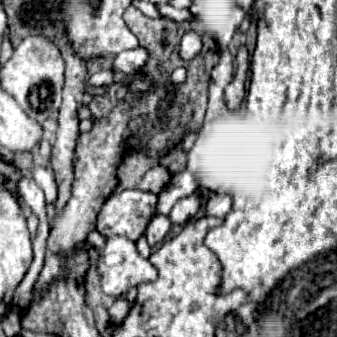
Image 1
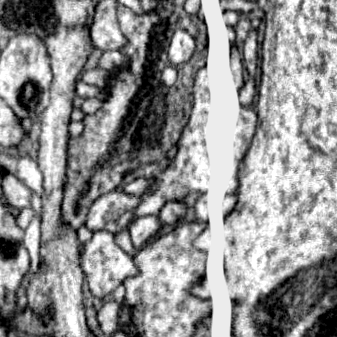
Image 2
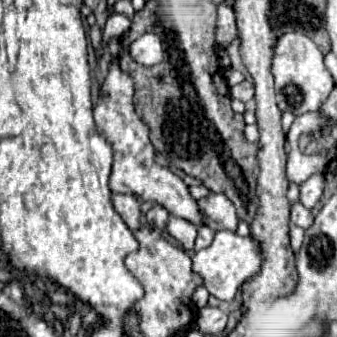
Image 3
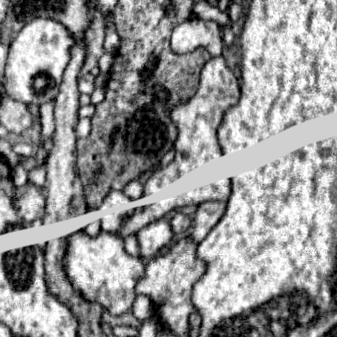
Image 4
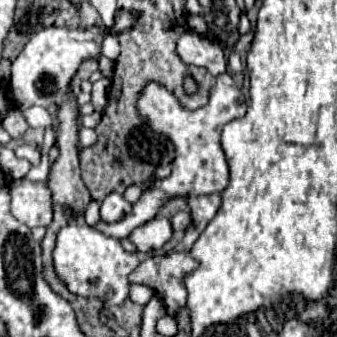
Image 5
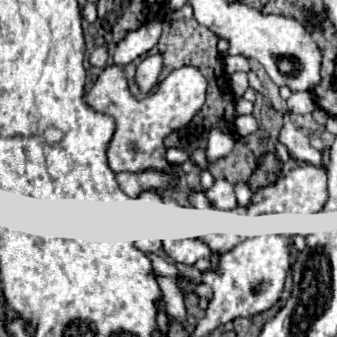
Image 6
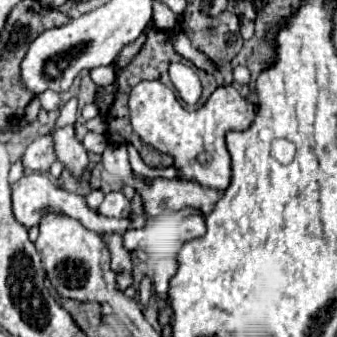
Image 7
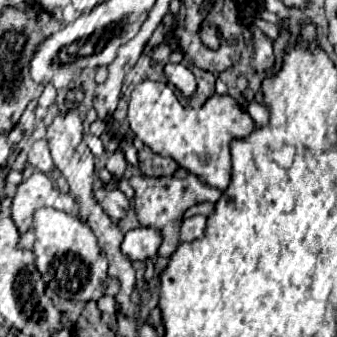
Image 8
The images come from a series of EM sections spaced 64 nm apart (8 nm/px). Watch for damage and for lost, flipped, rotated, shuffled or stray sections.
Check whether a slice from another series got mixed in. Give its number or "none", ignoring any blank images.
none

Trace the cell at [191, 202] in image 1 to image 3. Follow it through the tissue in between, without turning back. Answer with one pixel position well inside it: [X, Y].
[157, 216]

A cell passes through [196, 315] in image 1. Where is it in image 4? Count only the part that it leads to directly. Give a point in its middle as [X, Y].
[170, 281]

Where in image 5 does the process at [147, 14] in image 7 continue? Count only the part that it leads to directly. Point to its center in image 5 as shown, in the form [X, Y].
[40, 76]

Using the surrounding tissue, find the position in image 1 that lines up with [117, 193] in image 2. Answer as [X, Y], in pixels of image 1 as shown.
[127, 194]

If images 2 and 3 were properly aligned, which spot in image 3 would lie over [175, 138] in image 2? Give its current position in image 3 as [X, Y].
[151, 139]

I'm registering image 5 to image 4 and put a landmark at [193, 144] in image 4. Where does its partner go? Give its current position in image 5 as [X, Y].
[196, 155]

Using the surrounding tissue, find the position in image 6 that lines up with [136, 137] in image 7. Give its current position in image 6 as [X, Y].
[201, 120]

